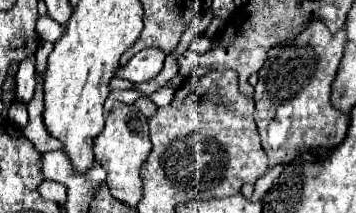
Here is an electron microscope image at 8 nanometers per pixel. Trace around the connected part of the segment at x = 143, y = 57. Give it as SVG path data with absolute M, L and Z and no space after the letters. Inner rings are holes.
M146 48L137 53L115 76L129 82L149 82L163 70L166 54L158 48Z

